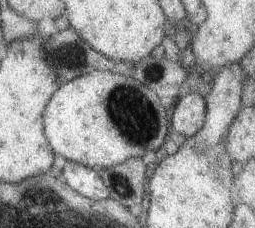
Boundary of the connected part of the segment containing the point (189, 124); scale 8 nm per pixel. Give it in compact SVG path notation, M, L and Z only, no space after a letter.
M185 91L178 98L171 118L171 129L183 136L196 134L203 125L206 114L204 98L197 93Z

